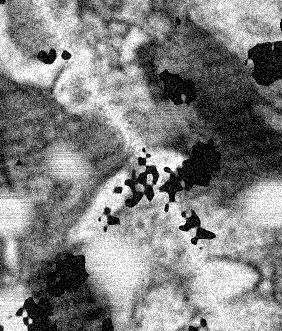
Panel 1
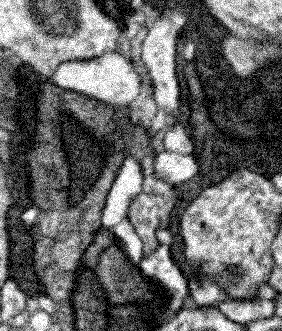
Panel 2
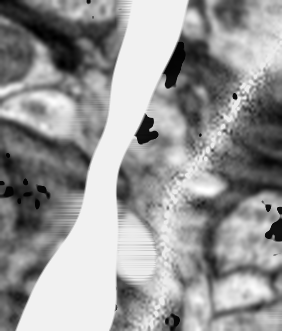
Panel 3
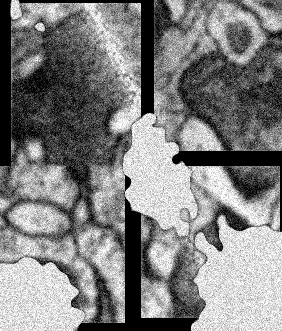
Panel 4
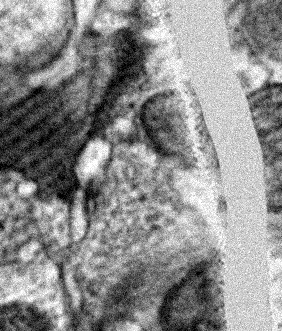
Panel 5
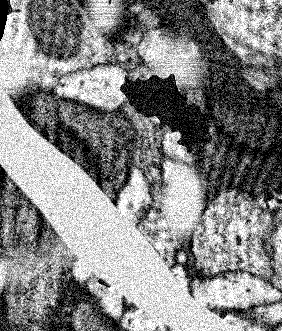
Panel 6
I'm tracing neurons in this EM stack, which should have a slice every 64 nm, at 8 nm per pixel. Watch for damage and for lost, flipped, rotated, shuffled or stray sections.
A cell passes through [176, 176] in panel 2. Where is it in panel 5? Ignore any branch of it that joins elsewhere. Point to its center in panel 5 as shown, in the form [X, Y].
[93, 163]

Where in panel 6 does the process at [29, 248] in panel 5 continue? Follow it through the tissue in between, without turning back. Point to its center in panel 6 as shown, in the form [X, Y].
[231, 291]

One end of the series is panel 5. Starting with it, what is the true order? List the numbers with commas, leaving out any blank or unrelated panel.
5, 4, 1, 3, 6, 2

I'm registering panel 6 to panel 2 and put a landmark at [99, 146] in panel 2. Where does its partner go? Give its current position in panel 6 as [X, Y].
[103, 150]

